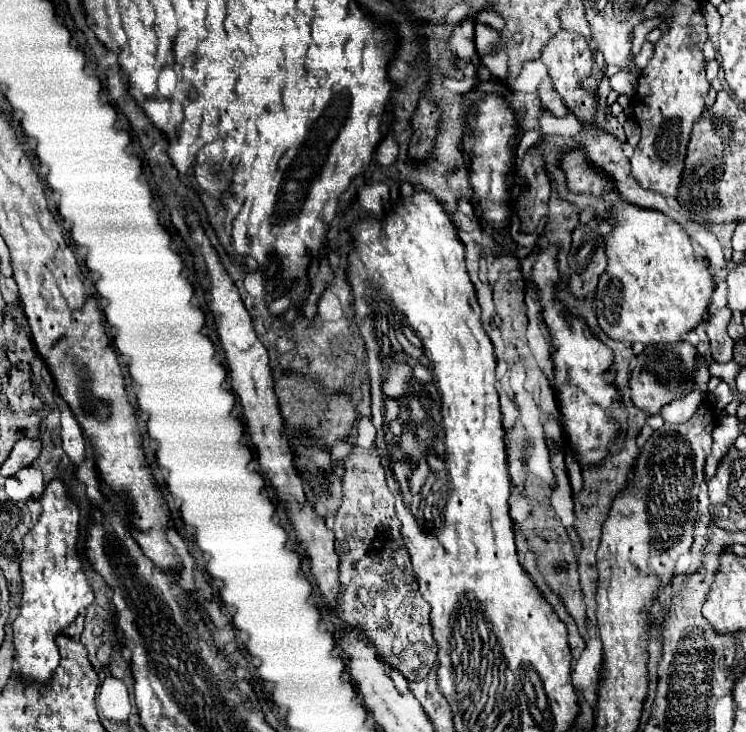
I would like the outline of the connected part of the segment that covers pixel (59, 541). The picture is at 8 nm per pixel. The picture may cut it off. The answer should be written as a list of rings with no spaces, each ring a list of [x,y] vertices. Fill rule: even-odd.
[[[53,479],[41,495],[41,517],[23,537],[21,577],[23,599],[21,611],[13,621],[15,633],[15,667],[17,675],[29,681],[49,681],[59,665],[55,637],[75,621],[75,617],[93,603],[93,589],[83,573],[77,541],[79,541],[79,507],[67,497],[61,479]]]

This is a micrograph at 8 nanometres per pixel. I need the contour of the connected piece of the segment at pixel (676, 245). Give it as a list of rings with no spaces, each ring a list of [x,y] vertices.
[[[573,149],[563,157],[561,167],[567,175],[567,185],[575,193],[587,193],[595,197],[603,197],[613,207],[613,231],[607,235],[607,273],[601,275],[597,291],[595,291],[595,309],[599,327],[615,341],[625,343],[679,343],[683,341],[683,335],[693,331],[699,323],[705,319],[705,311],[711,303],[711,295],[715,291],[713,275],[709,273],[707,261],[699,257],[691,245],[691,239],[681,229],[679,223],[675,223],[671,217],[653,211],[653,209],[641,209],[637,205],[627,205],[619,199],[613,183],[593,169],[593,165],[587,161],[583,149]]]

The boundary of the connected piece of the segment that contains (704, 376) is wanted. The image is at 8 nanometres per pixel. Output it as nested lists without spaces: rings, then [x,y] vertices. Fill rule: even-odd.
[[[697,361],[697,367],[695,367],[695,387],[699,389],[699,391],[707,391],[707,383],[709,383],[709,369],[707,369],[707,365],[705,365],[705,361]]]

